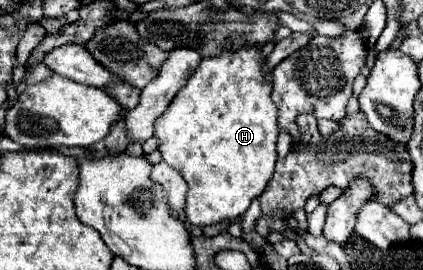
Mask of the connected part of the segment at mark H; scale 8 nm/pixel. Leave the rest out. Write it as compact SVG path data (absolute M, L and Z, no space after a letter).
M254 46L254 48L238 48L238 50L222 50L218 56L212 56L212 58L204 58L200 62L200 66L194 70L194 74L188 78L188 82L180 88L180 92L172 98L168 110L156 120L154 128L156 128L156 138L160 140L160 152L162 152L162 158L166 164L170 164L172 168L176 168L184 180L188 182L188 196L186 196L186 220L190 224L196 224L196 226L208 226L208 224L216 224L216 222L222 222L222 220L236 220L238 216L242 216L252 198L260 196L264 190L266 190L266 184L268 180L272 178L272 172L274 172L274 164L276 164L276 140L278 140L278 110L276 110L276 104L272 102L272 72L264 72L264 64L266 64L266 58L262 54L262 48L260 46Z

